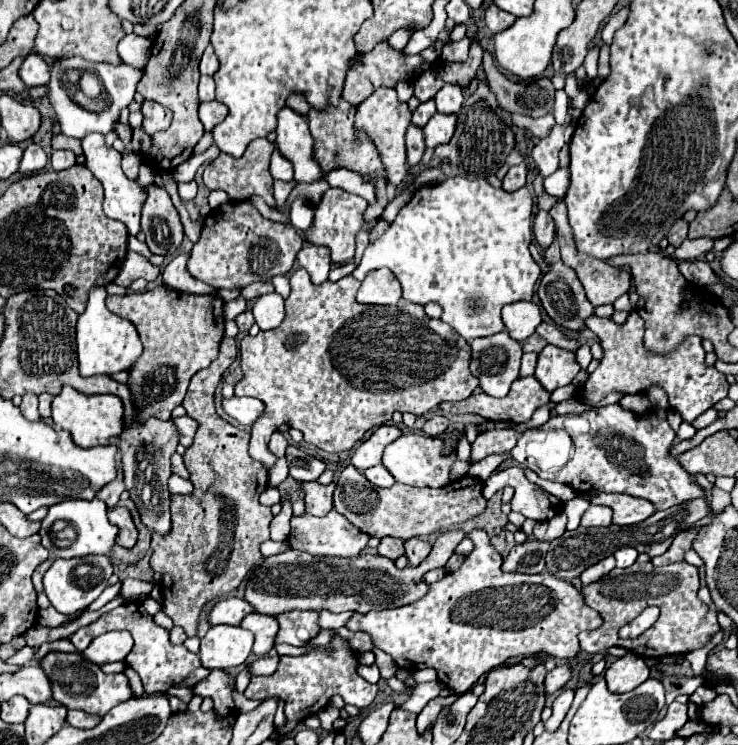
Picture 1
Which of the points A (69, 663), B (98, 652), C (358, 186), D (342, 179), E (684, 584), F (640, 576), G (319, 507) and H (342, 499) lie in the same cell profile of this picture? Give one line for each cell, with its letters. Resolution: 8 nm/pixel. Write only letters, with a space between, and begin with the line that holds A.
A
B
C D
E F
G
H

